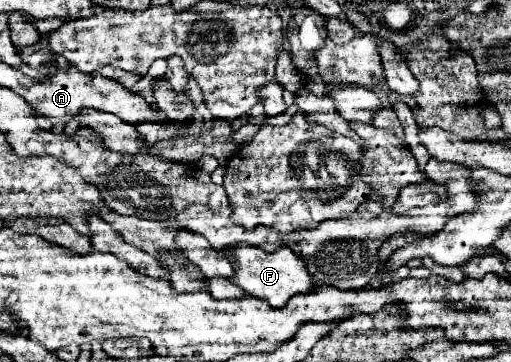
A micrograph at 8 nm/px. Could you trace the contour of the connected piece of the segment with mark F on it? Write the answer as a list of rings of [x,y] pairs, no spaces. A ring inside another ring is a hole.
[[[235,243],[229,247],[229,261],[233,261],[231,283],[239,285],[247,295],[267,301],[271,307],[281,309],[285,303],[297,295],[313,289],[313,279],[305,267],[305,261],[299,259],[289,247],[281,247],[273,253],[267,253],[249,243]]]

